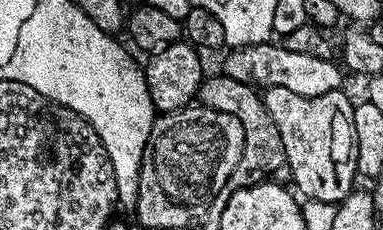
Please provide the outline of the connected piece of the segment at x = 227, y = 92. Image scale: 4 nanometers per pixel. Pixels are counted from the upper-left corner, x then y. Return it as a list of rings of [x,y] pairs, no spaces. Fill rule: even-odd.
[[[223,74],[209,75],[200,86],[198,100],[203,107],[234,114],[234,118],[242,122],[244,135],[242,154],[238,158],[238,166],[234,166],[228,181],[224,183],[225,193],[231,194],[240,188],[249,188],[252,184],[267,181],[272,178],[268,176],[274,175],[279,168],[283,169],[287,165],[288,159],[286,150],[282,146],[282,134],[278,134],[278,126],[274,126],[274,118],[270,118],[261,93],[253,85],[243,84]]]

